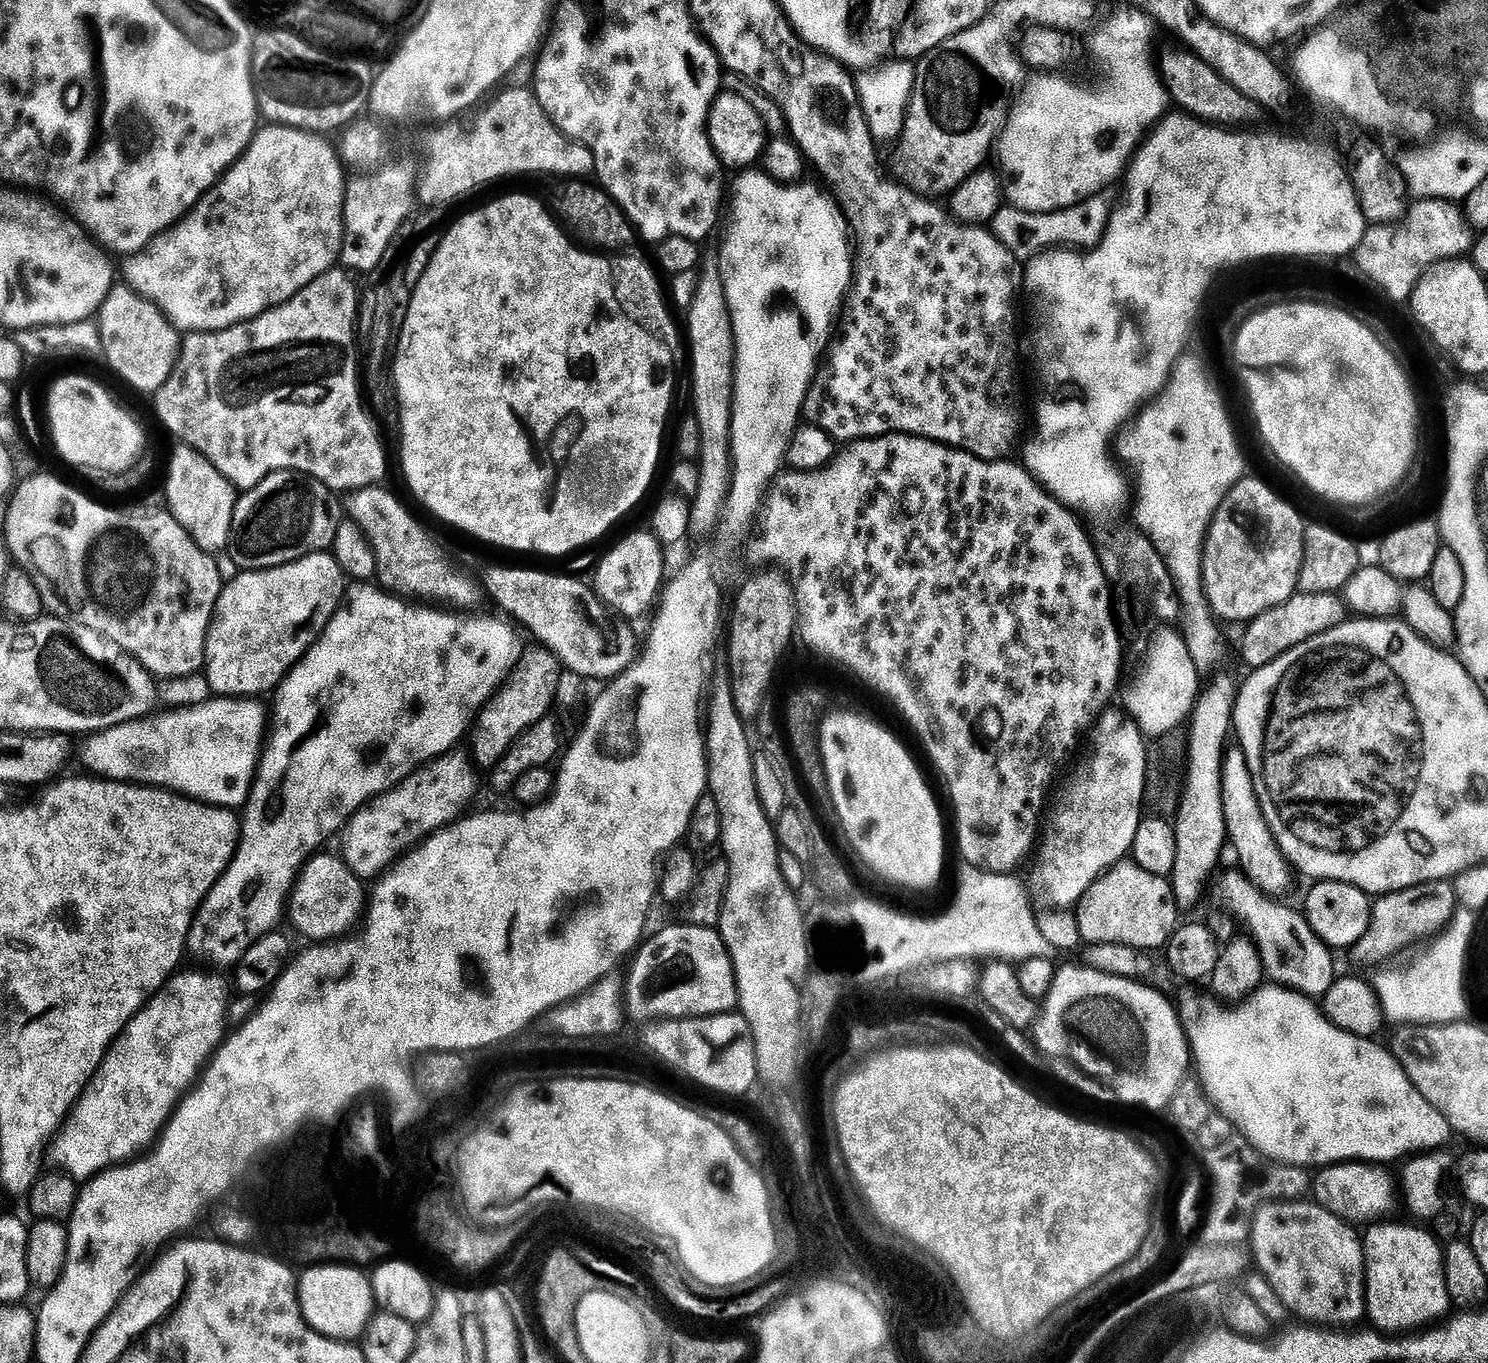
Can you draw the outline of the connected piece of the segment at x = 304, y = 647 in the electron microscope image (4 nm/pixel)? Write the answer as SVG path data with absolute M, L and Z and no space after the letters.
M331 551L310 554L301 560L295 560L277 568L267 568L261 572L240 572L236 574L236 577L233 580L229 579L223 590L220 591L220 597L216 603L216 612L212 616L212 625L208 628L208 642L204 647L204 668L213 693L220 698L260 698L263 697L263 692L275 693L287 678L288 673L292 671L293 666L315 646L317 640L326 630L326 626L340 611L345 599L346 577L342 566Z

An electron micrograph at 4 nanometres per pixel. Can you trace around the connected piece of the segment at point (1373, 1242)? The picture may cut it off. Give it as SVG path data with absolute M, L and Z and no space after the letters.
M1376 1222L1363 1233L1364 1245L1364 1299L1366 1316L1385 1334L1408 1334L1431 1325L1439 1316L1449 1315L1448 1287L1444 1273L1444 1248L1424 1228L1411 1228L1408 1224Z

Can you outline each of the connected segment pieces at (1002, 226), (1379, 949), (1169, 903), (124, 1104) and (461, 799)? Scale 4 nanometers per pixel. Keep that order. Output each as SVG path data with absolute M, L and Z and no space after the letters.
M1100 193L1080 201L1074 207L1056 212L1028 212L1005 206L1000 208L992 221L992 231L1013 256L1022 262L1055 248L1091 250L1103 240L1104 232L1108 228L1112 205L1110 206L1106 197L1105 193Z
M1435 880L1401 892L1387 893L1373 903L1370 926L1366 926L1366 934L1362 934L1362 938L1354 946L1354 953L1356 952L1358 959L1376 964L1375 966L1391 961L1388 960L1391 956L1406 951L1411 944L1424 939L1427 941L1443 933L1457 911L1458 903L1452 880Z
M1121 862L1108 869L1079 899L1074 919L1085 945L1125 944L1141 950L1163 949L1178 927L1178 907L1172 885L1135 862Z
M185 970L177 971L176 975L173 976L172 979L145 1004L142 1011L130 1021L128 1027L124 1030L123 1036L113 1045L112 1051L105 1059L104 1067L98 1074L99 1078L85 1091L84 1095L80 1097L80 1103L77 1104L74 1109L74 1117L71 1119L70 1125L59 1137L58 1145L60 1144L60 1160L64 1163L61 1164L63 1171L75 1178L77 1182L87 1182L91 1180L93 1176L99 1176L101 1172L107 1172L109 1168L114 1168L131 1161L133 1158L139 1157L145 1150L151 1149L153 1145L157 1143L158 1137L163 1133L164 1129L167 1128L168 1121L171 1120L172 1113L176 1111L180 1101L184 1099L189 1089L197 1083L198 1077L203 1073L206 1065L211 1061L212 1057L216 1055L220 1045L224 1043L226 1039L224 1019L228 1016L229 981L227 984L216 972L184 971Z
M449 754L425 764L409 780L391 792L376 797L344 826L342 858L361 881L372 882L388 871L402 854L417 847L425 838L461 819L476 796L474 764L467 755Z

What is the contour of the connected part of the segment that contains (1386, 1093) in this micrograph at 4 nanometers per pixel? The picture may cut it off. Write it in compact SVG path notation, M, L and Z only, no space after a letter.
M1261 986L1249 997L1248 1001L1241 1003L1237 1008L1240 1009L1236 1013L1220 1012L1216 1005L1210 1005L1192 1025L1190 1023L1187 1025L1186 1035L1190 1041L1190 1052L1195 1061L1202 1059L1203 1056L1225 1056L1228 1060L1236 1060L1236 1072L1215 1072L1212 1069L1204 1068L1198 1072L1198 1080L1201 1085L1208 1080L1208 1083L1203 1085L1203 1089L1209 1094L1215 1107L1217 1109L1220 1107L1221 1114L1230 1123L1240 1127L1239 1135L1247 1143L1257 1150L1272 1148L1268 1152L1269 1158L1267 1156L1269 1161L1279 1162L1281 1165L1299 1166L1309 1166L1308 1164L1331 1164L1332 1166L1337 1162L1349 1161L1384 1162L1382 1160L1396 1160L1399 1156L1408 1158L1413 1154L1427 1154L1445 1147L1444 1143L1447 1142L1448 1136L1450 1137L1446 1118L1438 1114L1438 1110L1434 1110L1430 1102L1426 1102L1426 1098L1422 1098L1420 1091L1412 1085L1411 1078L1404 1073L1402 1066L1385 1045L1383 1048L1382 1045L1375 1044L1377 1042L1375 1039L1364 1039L1337 1028L1311 999L1291 989Z

